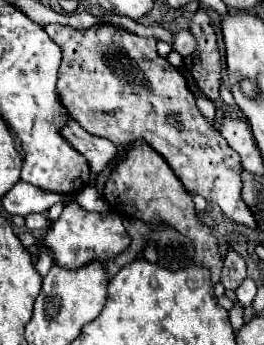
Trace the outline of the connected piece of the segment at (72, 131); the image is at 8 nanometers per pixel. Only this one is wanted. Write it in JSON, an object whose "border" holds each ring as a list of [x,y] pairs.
{"border":[[[69,120],[69,124],[63,128],[63,136],[87,158],[93,174],[101,174],[117,156],[113,142],[87,134],[75,120]]]}

